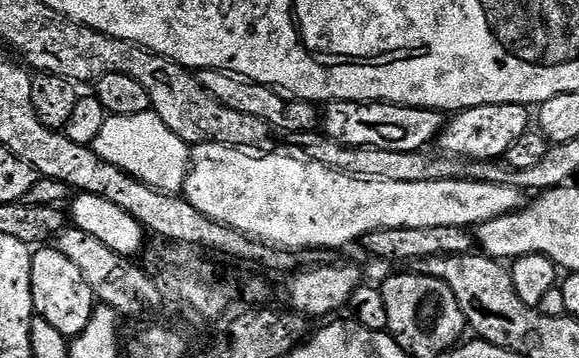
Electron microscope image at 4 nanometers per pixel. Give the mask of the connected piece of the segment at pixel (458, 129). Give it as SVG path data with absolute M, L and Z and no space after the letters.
M489 104L465 108L451 115L440 137L441 151L448 156L471 160L498 160L505 157L511 146L520 139L520 134L531 131L532 112L525 104Z

